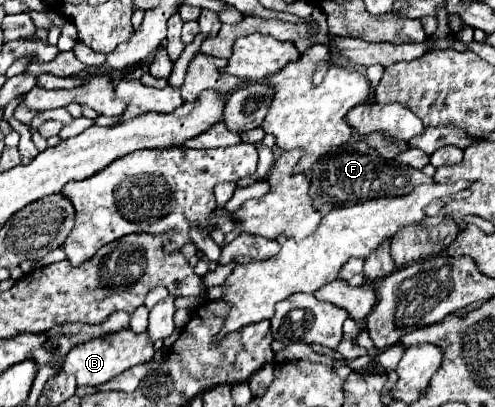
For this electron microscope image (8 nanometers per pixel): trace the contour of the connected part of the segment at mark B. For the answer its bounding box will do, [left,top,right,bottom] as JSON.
[62,328,154,386]

